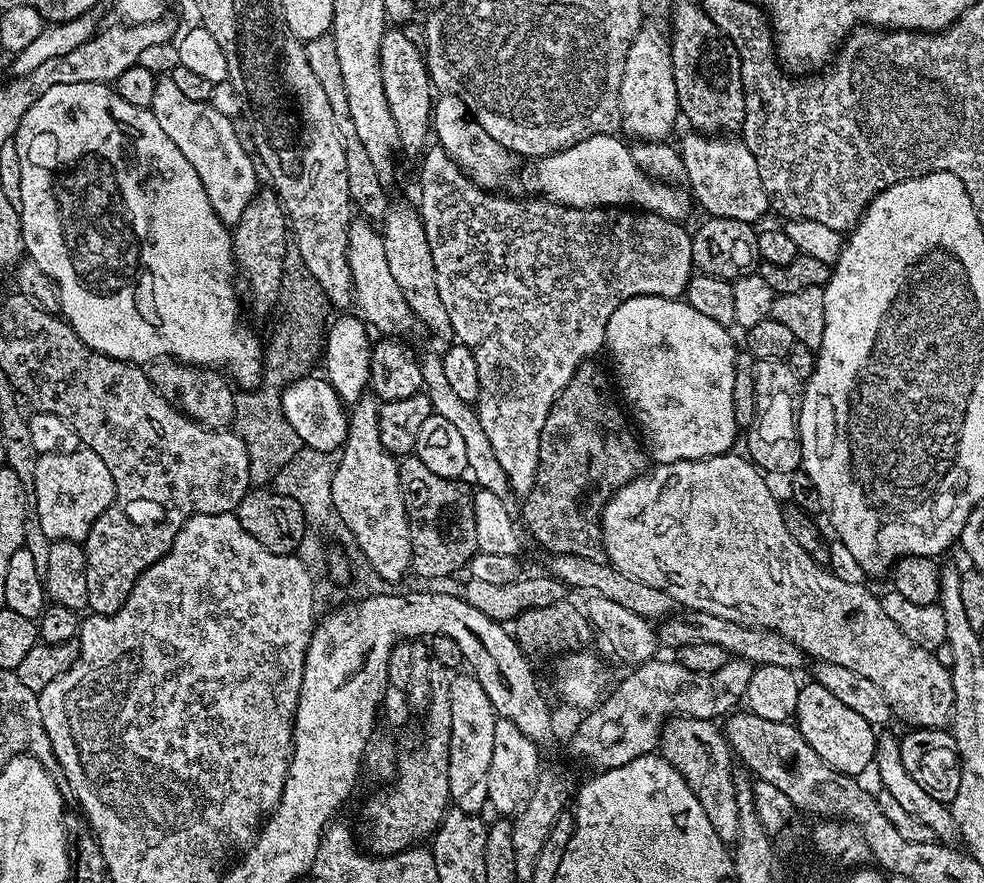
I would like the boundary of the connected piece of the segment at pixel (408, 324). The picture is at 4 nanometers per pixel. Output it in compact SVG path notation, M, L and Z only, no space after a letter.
M356 218L348 228L347 262L350 266L355 307L366 324L381 335L390 338L406 338L416 327L416 319L398 282L387 265L384 237L367 219Z

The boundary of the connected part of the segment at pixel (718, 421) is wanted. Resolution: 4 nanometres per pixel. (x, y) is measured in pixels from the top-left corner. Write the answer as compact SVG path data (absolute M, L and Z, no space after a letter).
M635 296L634 298L630 298L626 302L622 302L622 306L618 306L618 310L614 310L614 314L610 314L610 322L606 326L606 338L604 339L604 343L606 345L606 352L609 352L612 355L612 364L616 367L616 376L614 372L614 380L620 383L620 392L622 395L628 399L627 407L630 409L632 407L631 415L634 417L636 415L636 420L640 423L640 428L638 427L639 435L642 437L643 443L646 445L646 451L656 464L673 464L674 462L678 462L679 460L705 460L706 458L710 458L711 456L723 456L725 453L729 451L728 448L732 443L736 440L736 432L738 433L738 425L736 422L736 415L734 414L734 374L736 373L736 354L738 351L737 345L732 345L732 336L727 327L725 325L719 324L718 322L714 322L714 318L706 318L706 314L698 314L698 310L694 310L694 306L690 306L687 302L687 299L677 298L675 300L671 300L670 298L662 298L661 296Z

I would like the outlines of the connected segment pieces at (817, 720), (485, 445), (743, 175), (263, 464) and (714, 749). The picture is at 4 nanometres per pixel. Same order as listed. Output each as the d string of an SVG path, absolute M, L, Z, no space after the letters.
M815 682L805 683L798 694L798 706L794 723L800 729L802 738L836 772L853 778L863 777L863 772L873 767L876 758L877 729L862 714L850 710L826 686Z
M422 352L419 357L424 384L423 389L425 396L430 398L433 413L442 418L449 419L457 427L457 431L461 432L462 440L465 443L468 472L480 484L478 486L483 491L496 494L505 500L509 499L512 491L509 486L508 475L506 475L498 462L497 454L494 453L490 438L487 438L486 432L482 428L481 420L476 414L475 407L465 402L451 388L451 383L447 380L446 373L443 372L443 360L443 357L438 352L426 352L424 354Z
M690 132L678 151L683 158L686 181L709 217L734 218L755 225L756 220L770 212L768 192L758 174L758 162L754 162L754 154L750 154L743 139L713 138L708 134Z
M241 389L235 396L235 418L233 429L246 443L247 457L250 458L250 480L253 487L265 487L273 483L282 467L294 457L294 454L302 447L298 434L290 422L285 420L285 414L280 408L279 399L270 396L254 396L253 389Z
M673 716L660 732L658 752L666 762L670 762L670 766L674 766L674 770L678 770L681 781L694 794L694 798L698 798L702 810L706 810L706 818L710 818L710 826L714 826L714 834L718 834L723 844L735 845L740 817L736 797L738 781L732 773L734 753L723 731L711 720Z

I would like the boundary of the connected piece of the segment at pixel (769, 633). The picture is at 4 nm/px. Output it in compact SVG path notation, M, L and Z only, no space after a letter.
M685 611L684 616L673 614L659 625L659 643L664 648L679 650L684 644L694 642L714 642L714 646L722 646L729 657L748 660L753 666L786 666L793 670L800 670L806 661L806 653L790 638L778 634L769 628L751 628L738 622L730 622L730 618L718 618L714 614L705 612Z

